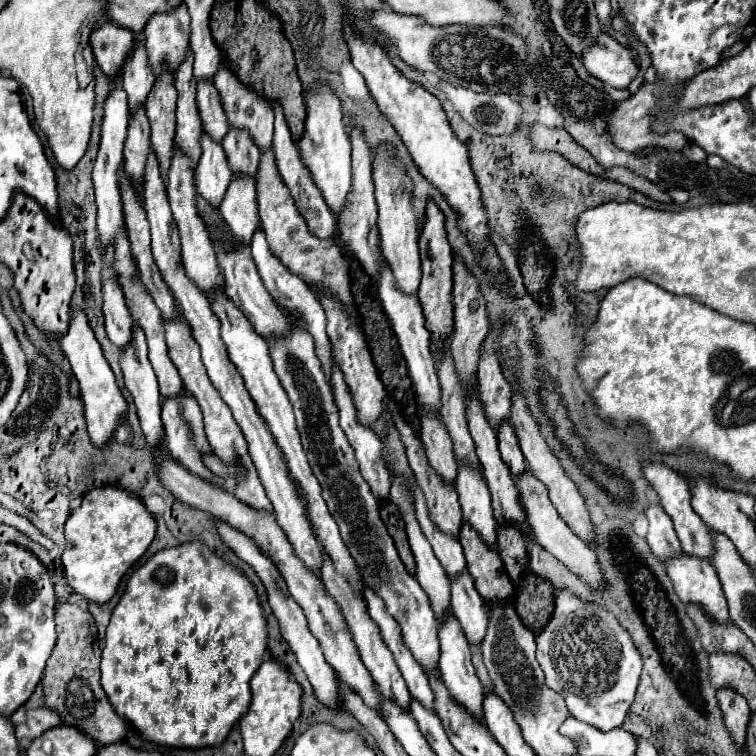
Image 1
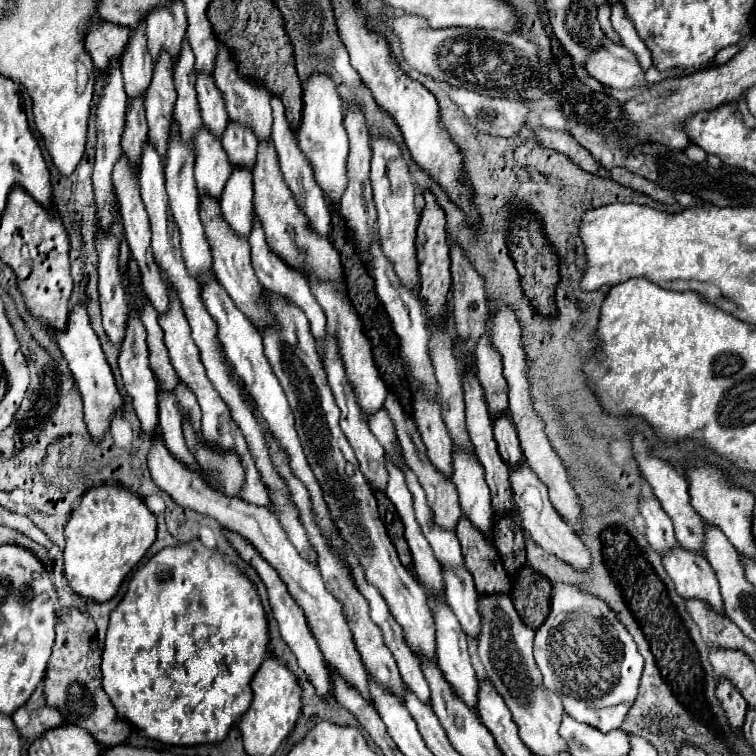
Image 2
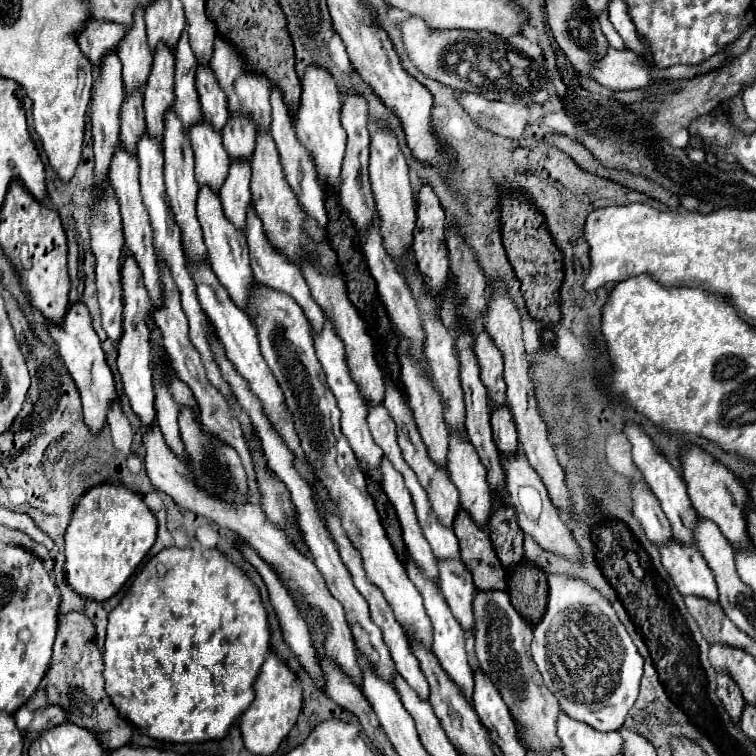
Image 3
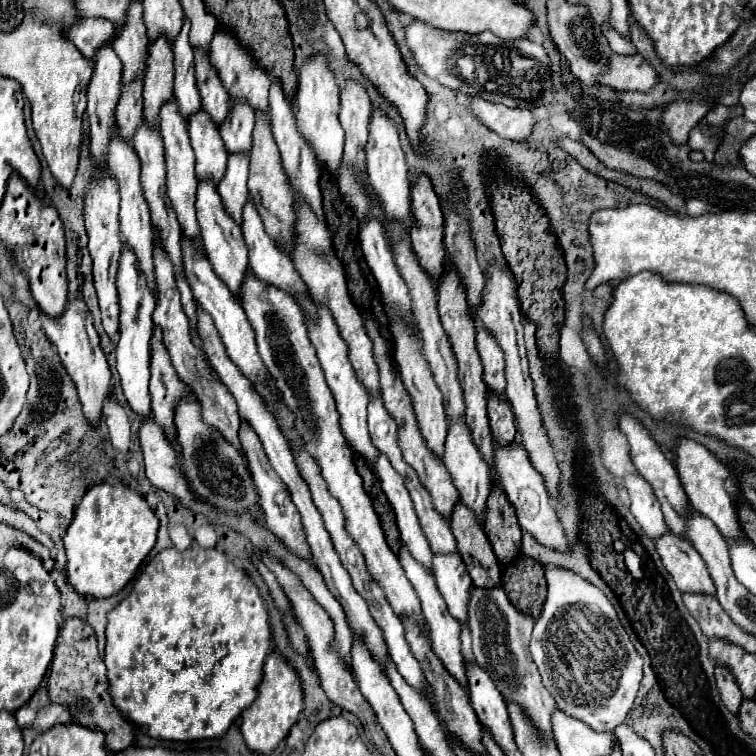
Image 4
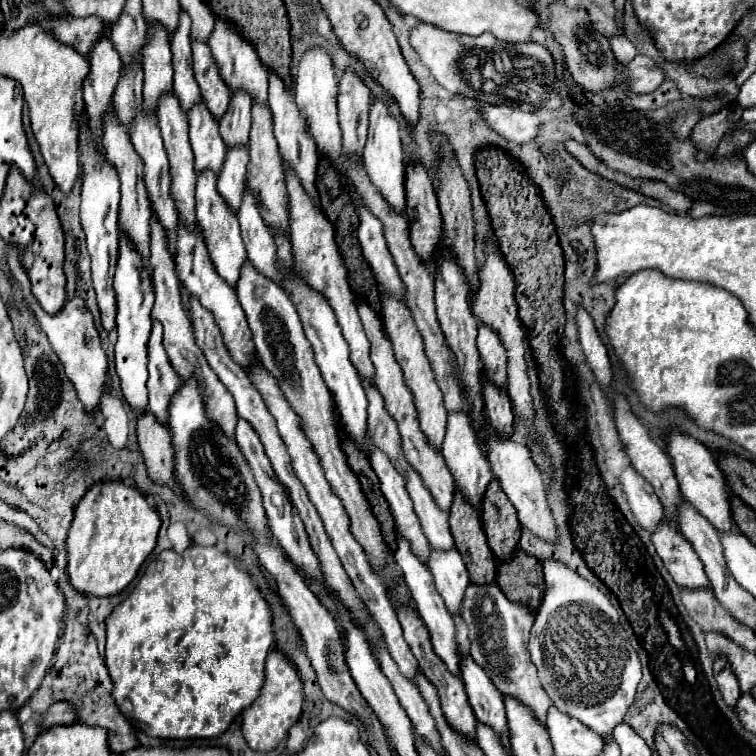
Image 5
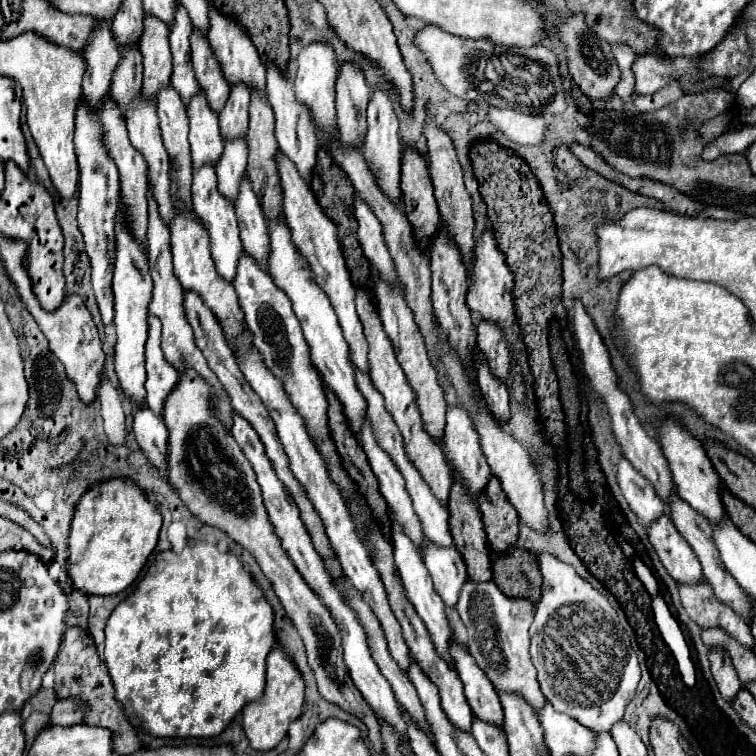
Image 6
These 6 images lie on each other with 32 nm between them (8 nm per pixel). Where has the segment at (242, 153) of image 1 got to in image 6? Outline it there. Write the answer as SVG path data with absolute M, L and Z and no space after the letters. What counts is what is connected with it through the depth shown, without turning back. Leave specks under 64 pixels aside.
M236 84L220 112L220 132L224 138L244 138L248 130L248 88Z

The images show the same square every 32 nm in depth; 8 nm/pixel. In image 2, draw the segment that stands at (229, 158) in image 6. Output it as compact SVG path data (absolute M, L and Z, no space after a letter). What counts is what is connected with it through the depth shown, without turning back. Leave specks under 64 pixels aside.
M232 168L228 184L220 196L220 208L226 222L240 234L250 234L250 224L254 216L254 202L252 202L252 172L248 168Z

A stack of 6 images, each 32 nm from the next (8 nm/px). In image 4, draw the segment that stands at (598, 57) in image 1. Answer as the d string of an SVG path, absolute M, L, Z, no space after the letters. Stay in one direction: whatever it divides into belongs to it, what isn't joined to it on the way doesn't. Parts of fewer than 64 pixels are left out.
M612 54L610 70L602 78L602 84L614 90L632 90L632 92L648 92L658 82L660 82L660 74L640 54L636 56Z

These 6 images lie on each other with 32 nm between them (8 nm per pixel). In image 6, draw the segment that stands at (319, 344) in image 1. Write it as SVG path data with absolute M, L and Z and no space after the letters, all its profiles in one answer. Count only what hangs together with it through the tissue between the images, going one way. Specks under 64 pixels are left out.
M248 178L240 180L240 192L234 200L234 210L240 226L240 238L244 250L260 262L264 270L268 270L268 228L266 218L260 208L258 196L252 192Z

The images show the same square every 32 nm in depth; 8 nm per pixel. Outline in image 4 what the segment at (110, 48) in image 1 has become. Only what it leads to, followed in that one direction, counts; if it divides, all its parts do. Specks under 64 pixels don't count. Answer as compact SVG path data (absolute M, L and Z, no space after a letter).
M80 18L80 24L72 24L72 28L68 28L68 32L64 34L64 38L72 40L72 44L76 44L76 48L80 50L80 54L84 58L92 60L94 52L102 44L112 42L114 30L116 30L116 24L112 24L108 20Z

